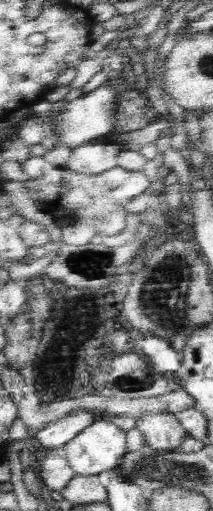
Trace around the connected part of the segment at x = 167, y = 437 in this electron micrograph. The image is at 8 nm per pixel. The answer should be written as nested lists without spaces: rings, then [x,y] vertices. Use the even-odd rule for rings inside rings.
[[[151,412],[139,417],[136,428],[144,437],[144,446],[162,452],[177,451],[187,437],[174,414]]]

